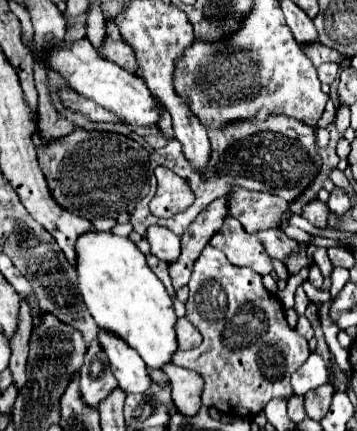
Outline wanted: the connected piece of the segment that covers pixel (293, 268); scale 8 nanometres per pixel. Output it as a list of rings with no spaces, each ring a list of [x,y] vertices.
[[[302,245],[302,249],[300,249],[298,255],[292,255],[292,257],[286,259],[286,265],[288,265],[288,271],[290,271],[290,273],[302,271],[302,269],[304,269],[306,265],[310,265],[310,263],[312,263],[312,257],[306,253],[306,245]]]

